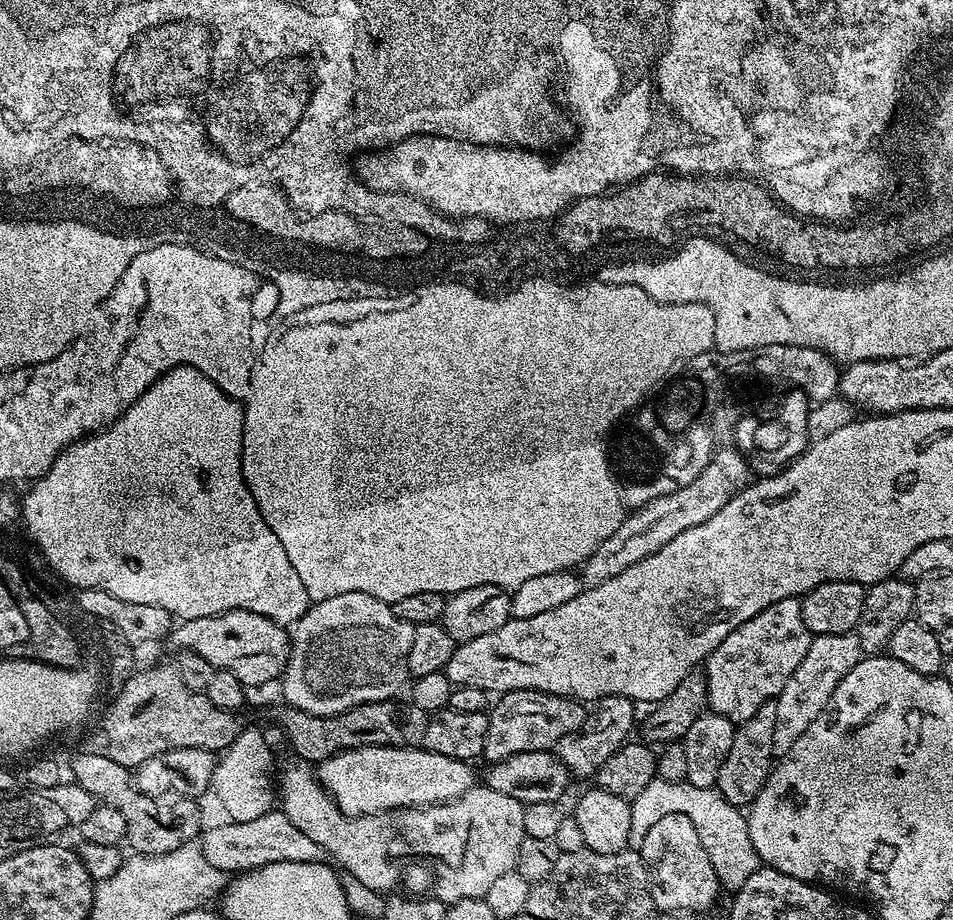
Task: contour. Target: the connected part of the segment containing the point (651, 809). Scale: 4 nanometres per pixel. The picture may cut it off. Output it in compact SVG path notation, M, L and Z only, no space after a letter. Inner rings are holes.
M655 779L642 790L642 794L630 801L630 838L628 848L639 850L642 838L650 831L654 822L666 818L666 814L686 814L690 822L694 822L694 830L698 830L698 838L702 838L702 850L710 854L710 862L714 866L721 889L725 893L734 894L744 885L750 874L762 867L758 850L754 850L754 842L750 842L750 830L745 813L737 805L721 796L716 788L699 788L687 782L666 782Z

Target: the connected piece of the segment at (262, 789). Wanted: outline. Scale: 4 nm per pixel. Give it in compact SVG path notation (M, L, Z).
M243 727L238 738L221 753L212 776L212 790L231 821L253 821L273 809L276 800L274 776L272 780L274 759L275 755L266 745L264 733L259 727Z

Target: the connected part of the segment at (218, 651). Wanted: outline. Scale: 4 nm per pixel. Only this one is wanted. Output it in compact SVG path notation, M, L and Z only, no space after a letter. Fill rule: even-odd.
M241 608L222 612L219 616L190 618L177 623L170 633L171 640L173 649L202 654L213 669L234 674L245 687L261 686L262 682L281 679L290 649L290 636L285 625Z

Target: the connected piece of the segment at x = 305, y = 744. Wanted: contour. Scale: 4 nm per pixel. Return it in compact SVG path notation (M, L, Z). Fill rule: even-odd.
M396 698L370 701L333 716L315 716L302 709L284 706L278 724L288 736L291 751L296 751L300 755L297 757L304 762L328 760L352 748L414 748L423 745L429 713L410 702L399 704L398 701Z

